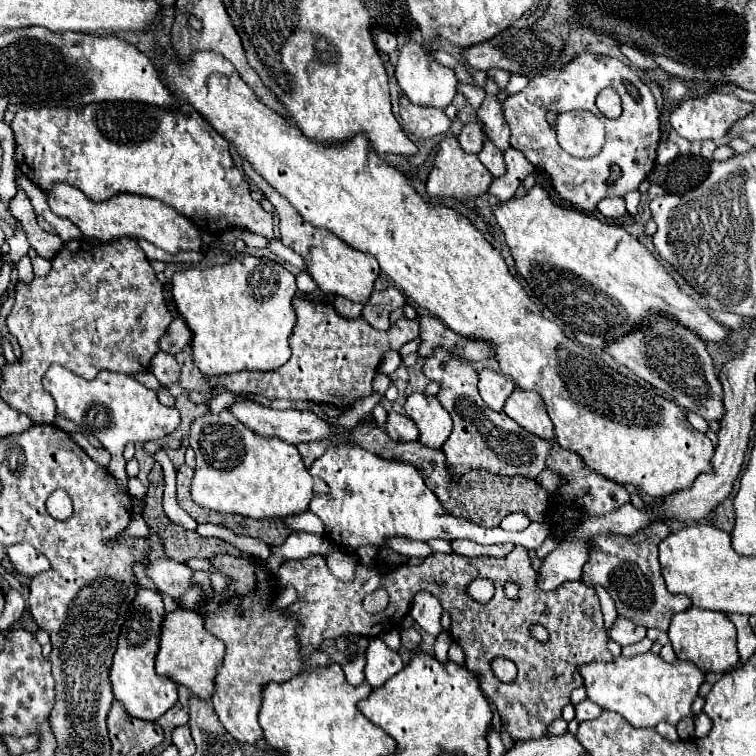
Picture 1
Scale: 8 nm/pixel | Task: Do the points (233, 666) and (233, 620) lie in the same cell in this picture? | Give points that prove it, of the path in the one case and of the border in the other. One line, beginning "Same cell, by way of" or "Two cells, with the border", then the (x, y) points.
Same cell, by way of (234, 647)

